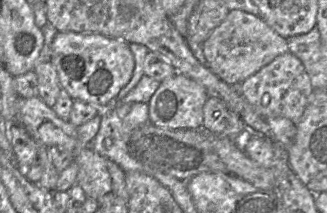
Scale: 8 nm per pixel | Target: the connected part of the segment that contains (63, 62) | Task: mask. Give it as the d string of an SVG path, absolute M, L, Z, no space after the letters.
M58 32L49 48L49 60L58 74L60 86L73 100L92 104L97 108L109 107L119 91L130 81L135 61L129 43L99 33Z

